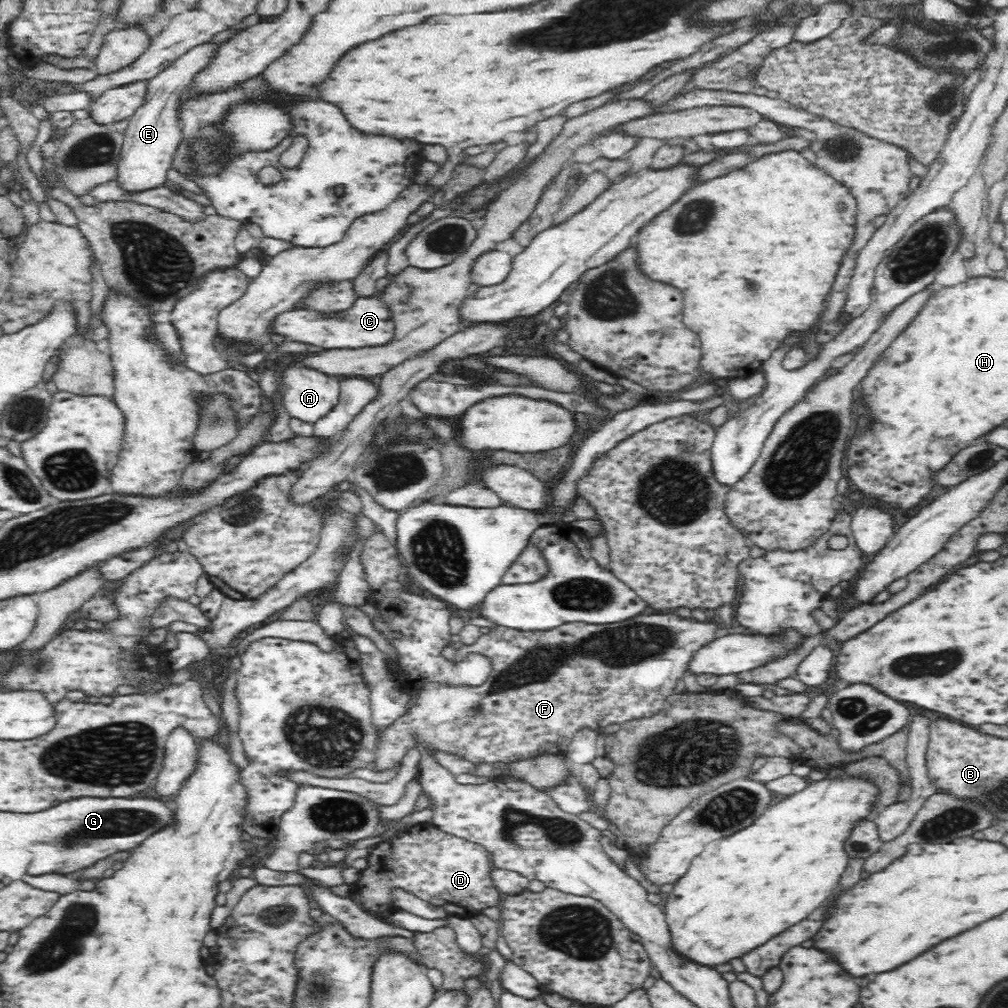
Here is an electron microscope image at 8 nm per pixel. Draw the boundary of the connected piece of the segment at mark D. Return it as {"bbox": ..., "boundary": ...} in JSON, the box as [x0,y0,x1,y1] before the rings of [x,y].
{"bbox":[350,823,500,926],"boundary":[[[416,823],[402,828],[384,842],[378,842],[370,850],[366,858],[366,868],[359,871],[356,882],[351,884],[350,902],[357,904],[364,912],[372,918],[379,919],[386,925],[398,926],[392,918],[396,892],[412,894],[430,904],[444,907],[450,915],[457,915],[470,919],[480,914],[486,908],[499,905],[500,891],[495,887],[491,877],[491,870],[494,868],[491,863],[490,854],[481,845],[475,842],[460,838],[452,833],[440,830],[436,825]]]}

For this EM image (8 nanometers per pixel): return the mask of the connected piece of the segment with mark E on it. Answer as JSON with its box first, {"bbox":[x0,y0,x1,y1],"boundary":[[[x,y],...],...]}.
{"bbox":[113,43,218,192],"boundary":[[[202,43],[185,52],[170,66],[167,66],[154,78],[148,79],[145,104],[127,118],[128,128],[124,132],[120,158],[116,162],[116,174],[113,182],[124,192],[142,192],[162,186],[166,182],[166,173],[172,169],[174,154],[183,140],[178,116],[178,99],[192,77],[209,61],[218,44]]]}

